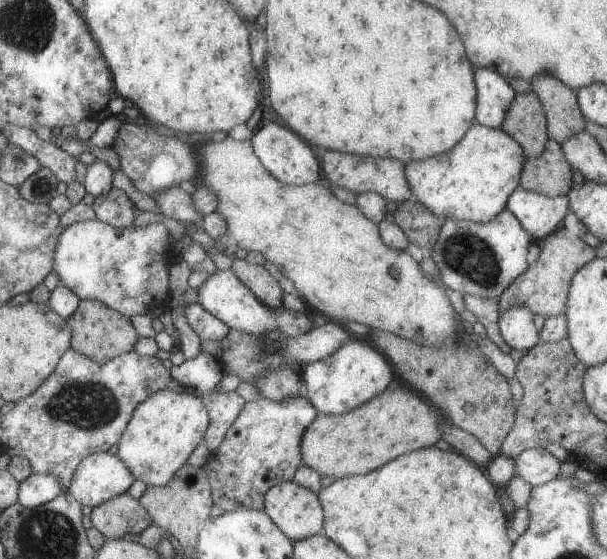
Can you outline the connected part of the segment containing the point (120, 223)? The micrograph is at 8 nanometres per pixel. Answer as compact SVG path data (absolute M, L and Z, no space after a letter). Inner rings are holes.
M110 189L105 195L97 196L93 202L96 219L115 227L132 227L137 215L137 206L120 189Z

